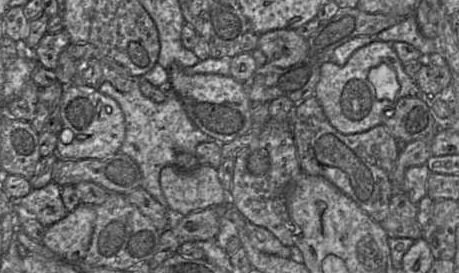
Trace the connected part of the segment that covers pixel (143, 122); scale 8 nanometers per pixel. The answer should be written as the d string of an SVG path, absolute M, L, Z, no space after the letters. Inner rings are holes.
M109 82L102 83L99 92L112 97L122 109L125 117L126 135L120 149L122 154L128 155L139 166L142 175L142 186L156 201L167 208L167 201L160 186L160 172L166 166L174 166L175 156L179 152L195 155L198 144L216 141L198 129L187 116L180 98L165 87L166 99L157 103L144 96L139 86L130 92L122 93Z

